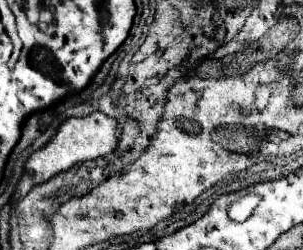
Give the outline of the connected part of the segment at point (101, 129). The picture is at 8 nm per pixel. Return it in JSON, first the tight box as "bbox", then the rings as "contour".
{"bbox":[25,111,117,181],"contour":[[[95,111],[87,117],[69,117],[59,125],[55,137],[43,149],[29,155],[25,167],[33,167],[33,175],[41,175],[41,181],[47,181],[81,161],[109,155],[117,147],[115,131],[117,131],[117,121],[109,119],[101,111]]]}

